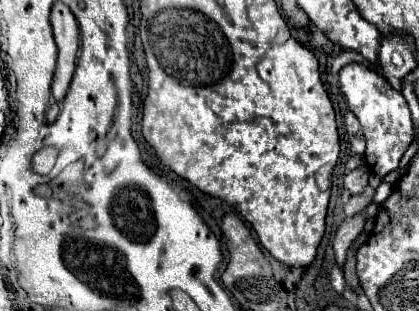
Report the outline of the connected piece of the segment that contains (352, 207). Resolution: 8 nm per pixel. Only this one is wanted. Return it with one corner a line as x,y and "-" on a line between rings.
367,186
363,194
359,194
359,196
351,196
351,198
345,202
345,206
343,206
345,214
347,214
347,216
355,216
359,210
363,210
363,208
371,202
373,194
375,194
375,190
373,190
371,186

